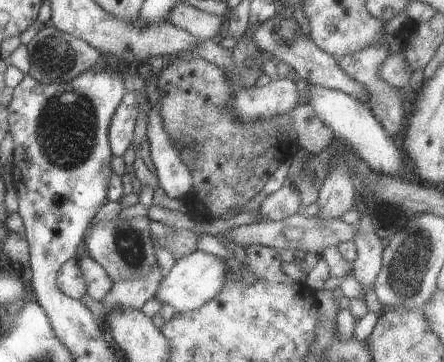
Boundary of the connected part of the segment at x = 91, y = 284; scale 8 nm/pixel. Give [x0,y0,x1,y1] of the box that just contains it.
[74,254,113,300]

